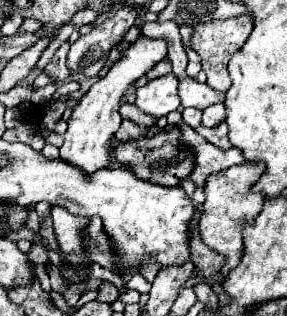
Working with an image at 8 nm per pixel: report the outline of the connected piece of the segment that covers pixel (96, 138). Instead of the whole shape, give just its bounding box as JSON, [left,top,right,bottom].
[60,36,166,174]

